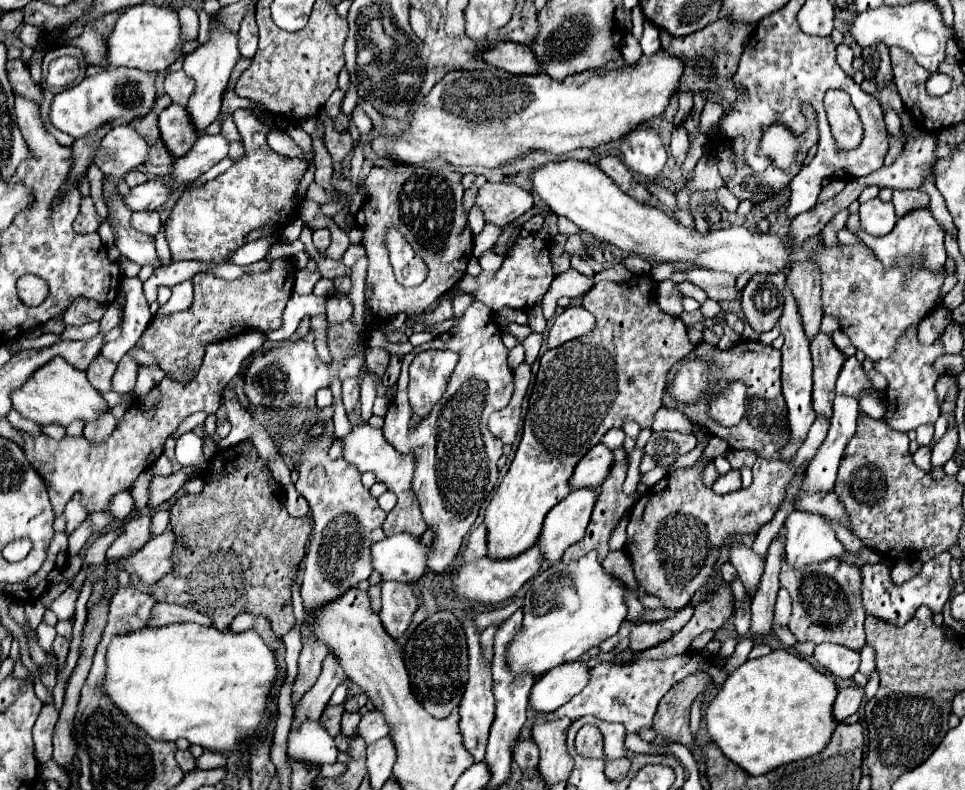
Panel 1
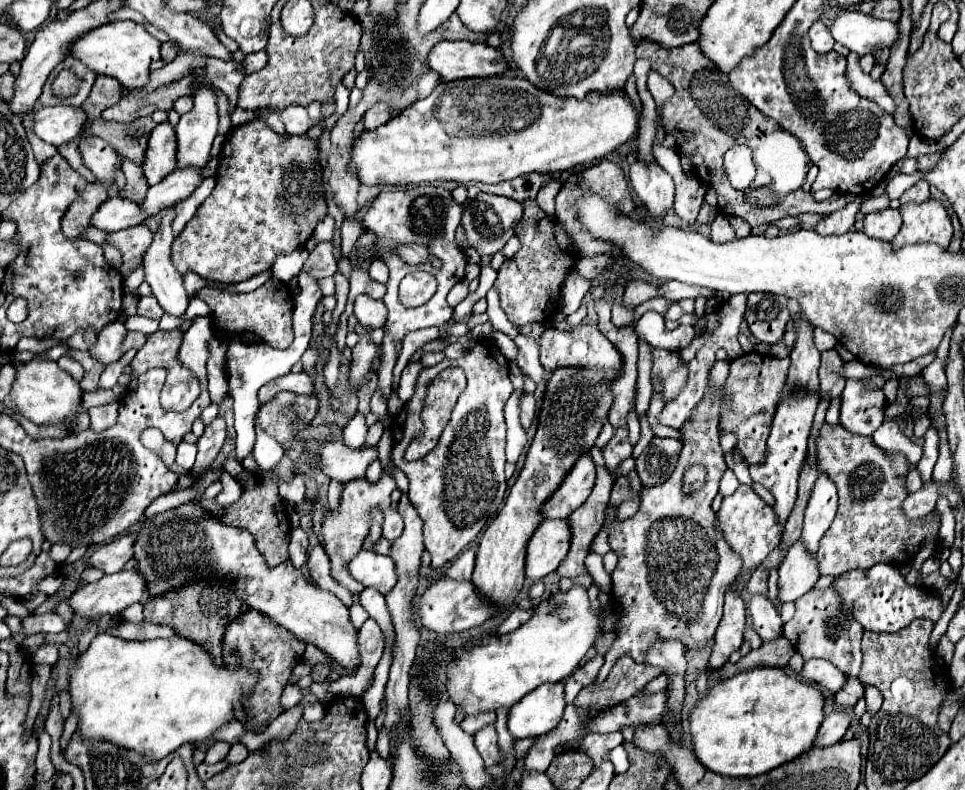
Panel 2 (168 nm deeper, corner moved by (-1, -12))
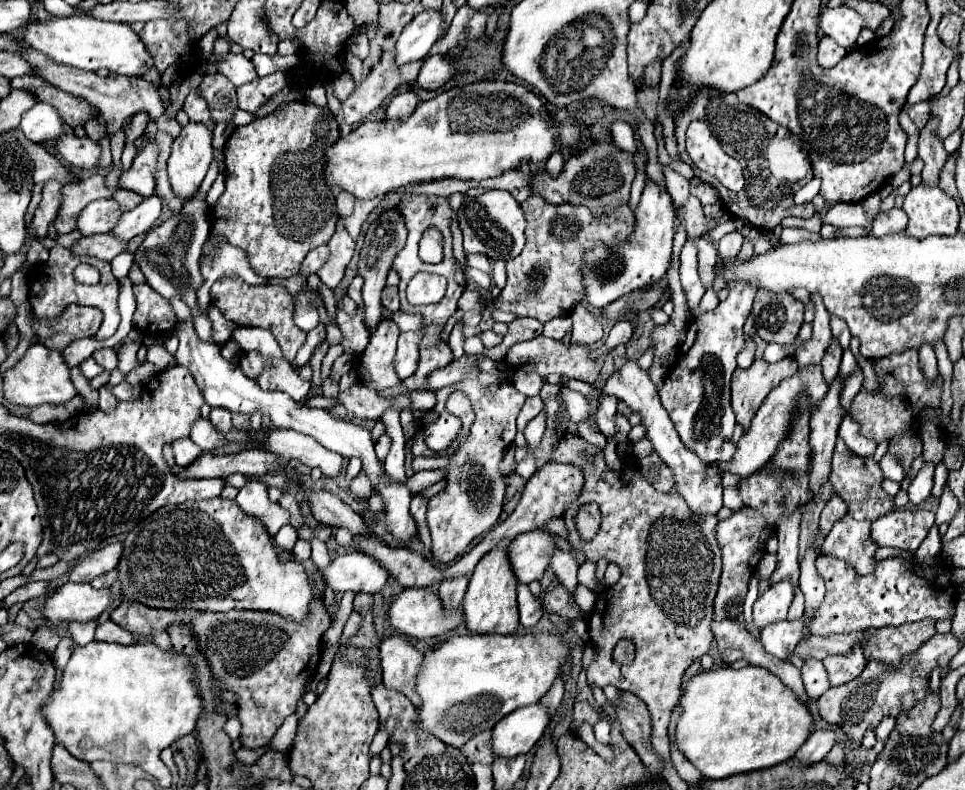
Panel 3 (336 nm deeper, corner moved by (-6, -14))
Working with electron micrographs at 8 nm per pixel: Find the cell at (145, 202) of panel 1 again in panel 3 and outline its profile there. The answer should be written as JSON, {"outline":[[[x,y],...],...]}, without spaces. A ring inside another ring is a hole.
{"outline":[[[113,198],[95,200],[81,210],[77,218],[77,230],[83,236],[103,234],[109,232],[119,222],[119,218],[121,218],[121,210]]]}

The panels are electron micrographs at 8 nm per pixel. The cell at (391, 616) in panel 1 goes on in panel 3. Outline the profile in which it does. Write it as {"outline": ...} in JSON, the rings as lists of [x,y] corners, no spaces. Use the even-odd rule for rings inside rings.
{"outline":[[[379,728],[379,732],[375,734],[375,738],[371,742],[371,756],[379,756],[385,746],[387,746],[387,732],[385,732],[385,728]]]}

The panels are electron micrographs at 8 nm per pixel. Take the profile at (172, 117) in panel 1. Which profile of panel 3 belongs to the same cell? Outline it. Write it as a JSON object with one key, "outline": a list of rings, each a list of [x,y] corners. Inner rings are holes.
{"outline":[[[149,142],[133,160],[131,168],[119,176],[119,188],[131,190],[143,198],[151,196],[155,190],[155,170],[157,170],[159,148],[155,142]]]}

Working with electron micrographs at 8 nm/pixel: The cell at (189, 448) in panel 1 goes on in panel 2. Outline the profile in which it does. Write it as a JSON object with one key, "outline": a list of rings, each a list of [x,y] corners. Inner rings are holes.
{"outline":[[[180,442],[178,444],[178,454],[176,454],[176,464],[182,466],[184,470],[190,470],[196,460],[196,444]]]}

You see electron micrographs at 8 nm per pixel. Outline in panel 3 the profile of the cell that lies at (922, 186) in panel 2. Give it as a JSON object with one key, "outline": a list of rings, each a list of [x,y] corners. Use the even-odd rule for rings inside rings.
{"outline":[[[929,118],[919,136],[919,158],[925,162],[923,166],[923,184],[937,186],[939,172],[947,160],[947,152],[943,148],[943,140],[935,138],[935,118]]]}

